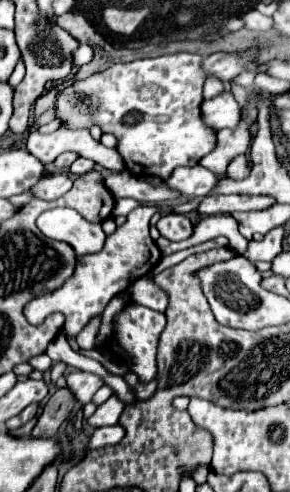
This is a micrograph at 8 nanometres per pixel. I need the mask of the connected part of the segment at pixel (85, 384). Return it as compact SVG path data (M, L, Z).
M74 370L66 377L67 387L77 396L79 404L91 402L93 394L103 386L103 380L90 372Z

